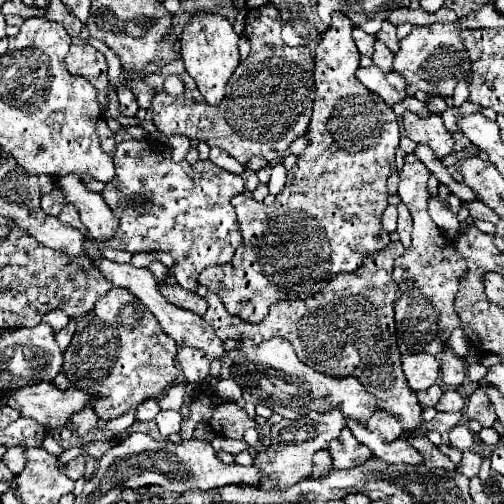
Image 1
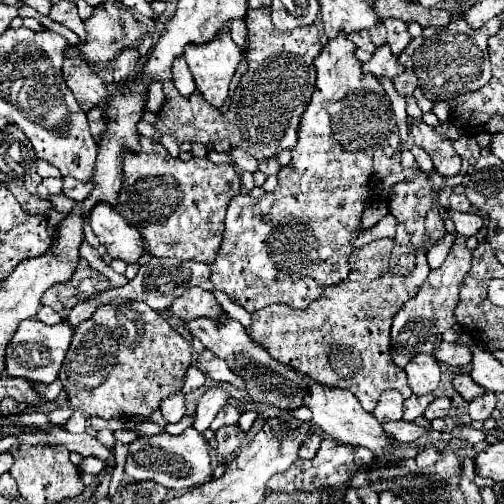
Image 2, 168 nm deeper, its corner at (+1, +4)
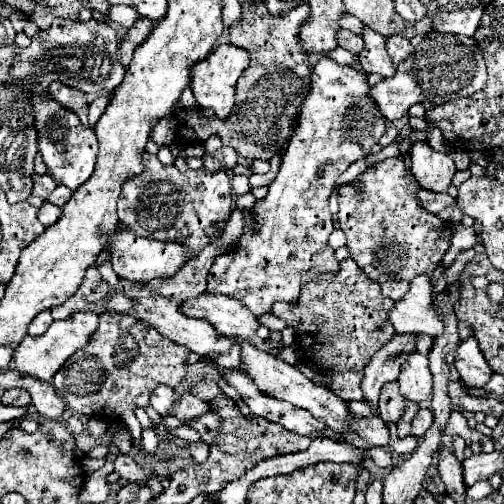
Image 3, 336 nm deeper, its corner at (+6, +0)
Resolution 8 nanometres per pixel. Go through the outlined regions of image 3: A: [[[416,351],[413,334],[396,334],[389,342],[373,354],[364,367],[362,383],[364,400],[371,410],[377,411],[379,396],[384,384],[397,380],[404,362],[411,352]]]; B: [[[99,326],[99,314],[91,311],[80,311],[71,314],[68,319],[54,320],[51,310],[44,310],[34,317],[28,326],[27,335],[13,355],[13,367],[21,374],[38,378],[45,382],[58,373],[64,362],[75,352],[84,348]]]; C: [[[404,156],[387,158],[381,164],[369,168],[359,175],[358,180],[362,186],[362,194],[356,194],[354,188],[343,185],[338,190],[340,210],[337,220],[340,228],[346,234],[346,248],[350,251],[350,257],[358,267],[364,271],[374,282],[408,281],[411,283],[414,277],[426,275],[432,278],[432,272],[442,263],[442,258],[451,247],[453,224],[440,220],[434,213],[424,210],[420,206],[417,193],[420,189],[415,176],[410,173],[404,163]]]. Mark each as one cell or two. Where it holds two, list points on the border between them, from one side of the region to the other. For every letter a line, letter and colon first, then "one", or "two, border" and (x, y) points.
A: one
B: two, border (54, 320), (40, 335), (27, 335)
C: one

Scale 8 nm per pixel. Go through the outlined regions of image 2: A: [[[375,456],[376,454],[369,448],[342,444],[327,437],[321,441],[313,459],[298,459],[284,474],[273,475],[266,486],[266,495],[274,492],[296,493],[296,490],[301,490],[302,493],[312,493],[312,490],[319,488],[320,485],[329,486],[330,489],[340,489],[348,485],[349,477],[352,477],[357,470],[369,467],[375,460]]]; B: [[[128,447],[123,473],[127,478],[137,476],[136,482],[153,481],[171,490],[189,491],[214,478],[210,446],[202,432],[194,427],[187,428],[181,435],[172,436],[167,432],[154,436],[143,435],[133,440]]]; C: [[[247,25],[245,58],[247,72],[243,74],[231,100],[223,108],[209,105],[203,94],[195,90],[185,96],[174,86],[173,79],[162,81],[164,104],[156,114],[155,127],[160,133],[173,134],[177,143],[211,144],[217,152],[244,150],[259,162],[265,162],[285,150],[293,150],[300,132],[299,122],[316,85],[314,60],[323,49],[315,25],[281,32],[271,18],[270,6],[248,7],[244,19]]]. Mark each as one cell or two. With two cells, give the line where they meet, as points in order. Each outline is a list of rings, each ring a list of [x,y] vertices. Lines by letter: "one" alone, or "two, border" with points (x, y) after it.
A: one
B: one
C: one

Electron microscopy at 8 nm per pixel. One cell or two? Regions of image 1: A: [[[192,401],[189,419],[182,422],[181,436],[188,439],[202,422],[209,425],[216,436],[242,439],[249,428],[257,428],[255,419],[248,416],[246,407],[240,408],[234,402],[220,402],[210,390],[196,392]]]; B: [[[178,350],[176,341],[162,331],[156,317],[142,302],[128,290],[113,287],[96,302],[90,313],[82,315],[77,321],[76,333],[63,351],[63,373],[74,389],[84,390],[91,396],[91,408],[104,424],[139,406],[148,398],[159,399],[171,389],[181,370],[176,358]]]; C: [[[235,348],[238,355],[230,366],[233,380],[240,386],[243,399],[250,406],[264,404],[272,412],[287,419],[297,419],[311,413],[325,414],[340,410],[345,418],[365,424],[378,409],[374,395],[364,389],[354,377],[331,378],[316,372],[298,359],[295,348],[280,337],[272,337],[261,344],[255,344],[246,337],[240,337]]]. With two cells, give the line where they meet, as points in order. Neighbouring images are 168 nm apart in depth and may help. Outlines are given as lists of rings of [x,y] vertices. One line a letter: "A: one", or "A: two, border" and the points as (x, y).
A: one
B: one
C: one

